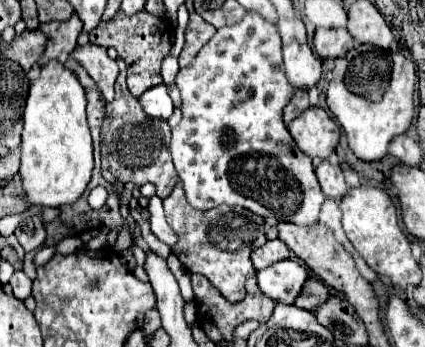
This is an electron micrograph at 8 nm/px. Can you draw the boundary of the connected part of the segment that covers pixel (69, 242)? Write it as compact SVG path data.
M67 237L63 239L59 245L57 245L57 253L63 253L63 255L69 255L69 253L75 253L83 247L83 241L81 237Z

